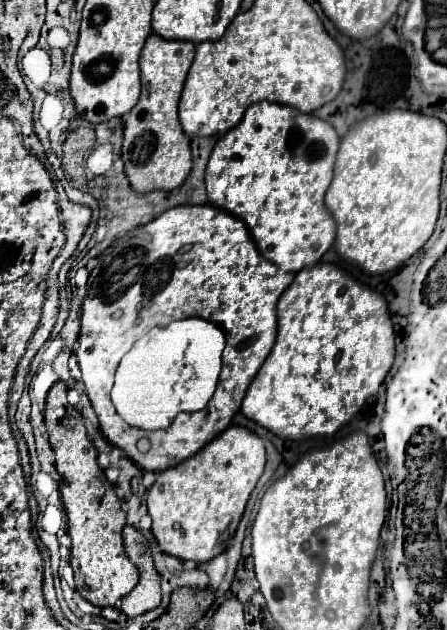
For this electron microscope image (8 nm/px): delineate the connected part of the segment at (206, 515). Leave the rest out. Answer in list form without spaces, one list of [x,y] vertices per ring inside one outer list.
[[[230,426],[192,458],[158,472],[154,486],[148,490],[146,504],[160,548],[170,556],[196,564],[224,552],[264,472],[264,464],[266,450],[262,438],[244,426]]]

